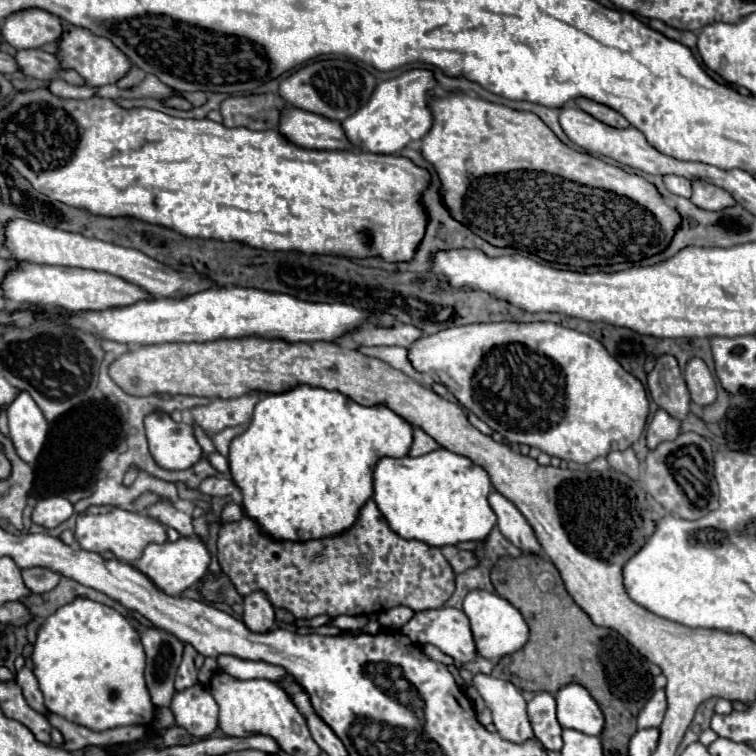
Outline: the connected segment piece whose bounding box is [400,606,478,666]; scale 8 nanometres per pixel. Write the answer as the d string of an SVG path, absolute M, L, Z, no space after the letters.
M442 606L442 608L434 608L434 610L416 612L412 616L412 620L408 624L404 624L400 630L406 632L406 636L410 636L410 640L414 640L414 644L432 644L432 646L440 648L444 654L448 654L456 660L456 666L462 666L464 662L470 662L478 656L474 638L470 632L470 622L468 622L466 614L458 608Z

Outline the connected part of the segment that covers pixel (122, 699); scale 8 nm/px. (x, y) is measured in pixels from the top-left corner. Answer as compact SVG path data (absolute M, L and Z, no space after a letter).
M76 598L72 604L66 604L58 612L48 616L48 620L38 630L32 662L34 676L38 678L48 710L74 724L86 726L94 732L102 732L130 724L148 726L154 718L156 708L150 702L150 694L146 692L144 682L146 656L142 650L140 634L128 622L128 618L124 618L110 606L92 602L88 598Z

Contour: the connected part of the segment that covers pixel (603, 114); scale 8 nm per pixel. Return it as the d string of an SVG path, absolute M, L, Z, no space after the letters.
M576 98L574 102L576 102L576 106L578 106L580 110L592 114L594 118L598 118L600 122L604 122L604 124L608 124L608 126L614 126L614 128L626 128L626 126L630 126L628 120L622 118L620 112L616 112L616 110L604 106L604 104L598 104L598 102L588 100L588 98Z

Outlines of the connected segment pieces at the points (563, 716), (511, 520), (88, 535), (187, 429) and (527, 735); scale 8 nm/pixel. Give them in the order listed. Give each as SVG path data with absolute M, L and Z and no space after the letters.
M566 684L556 694L556 716L562 728L574 728L584 734L598 736L604 716L588 690L580 684Z
M492 492L488 502L490 502L492 510L498 516L498 528L500 528L500 532L514 546L518 546L522 552L526 552L526 554L538 554L540 552L540 544L538 544L538 540L534 536L532 526L522 516L522 512L510 500L506 500L500 492Z
M92 506L90 510L82 512L76 520L76 540L78 544L88 552L112 552L122 562L132 562L142 556L142 550L154 542L164 544L166 542L166 530L164 526L148 516L140 516L136 512L128 512L114 506Z
M166 414L146 416L144 426L150 454L158 466L166 470L188 470L200 460L202 450L194 438L192 426L174 422Z
M476 674L474 686L482 694L486 706L492 712L496 732L510 742L524 744L526 740L534 740L534 732L530 720L526 716L526 700L522 692L506 680Z

